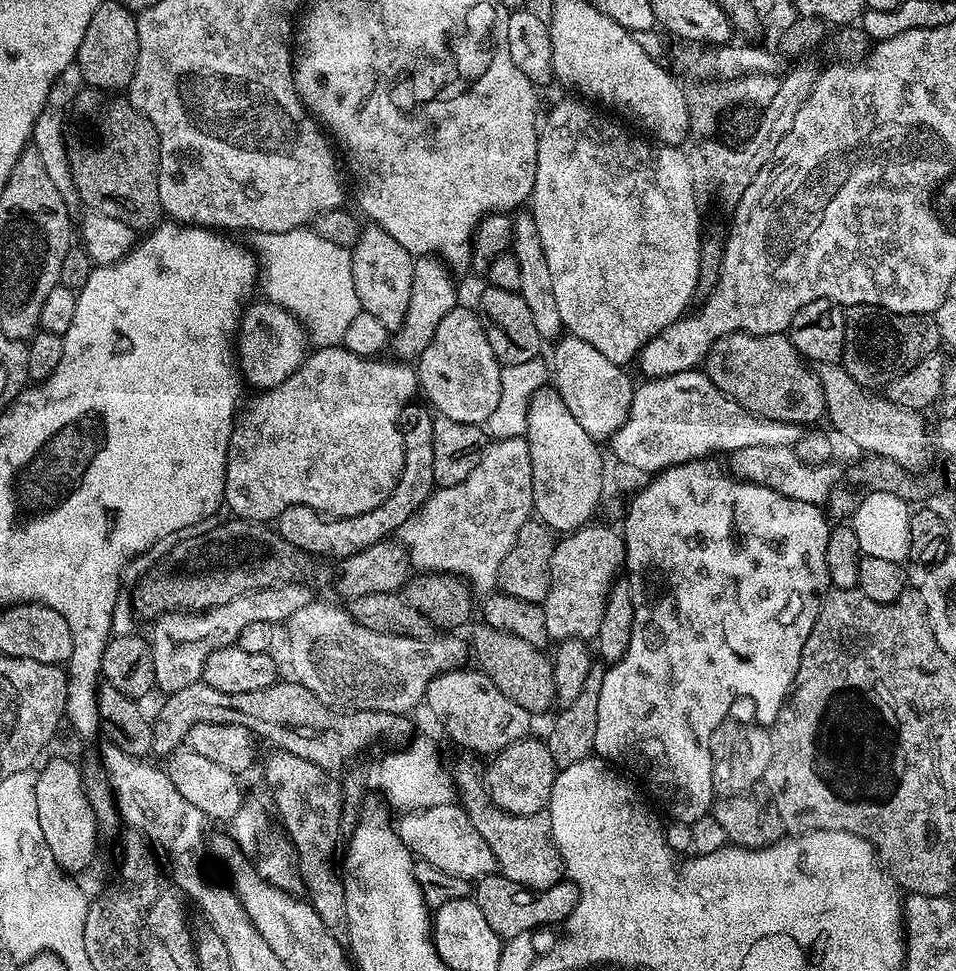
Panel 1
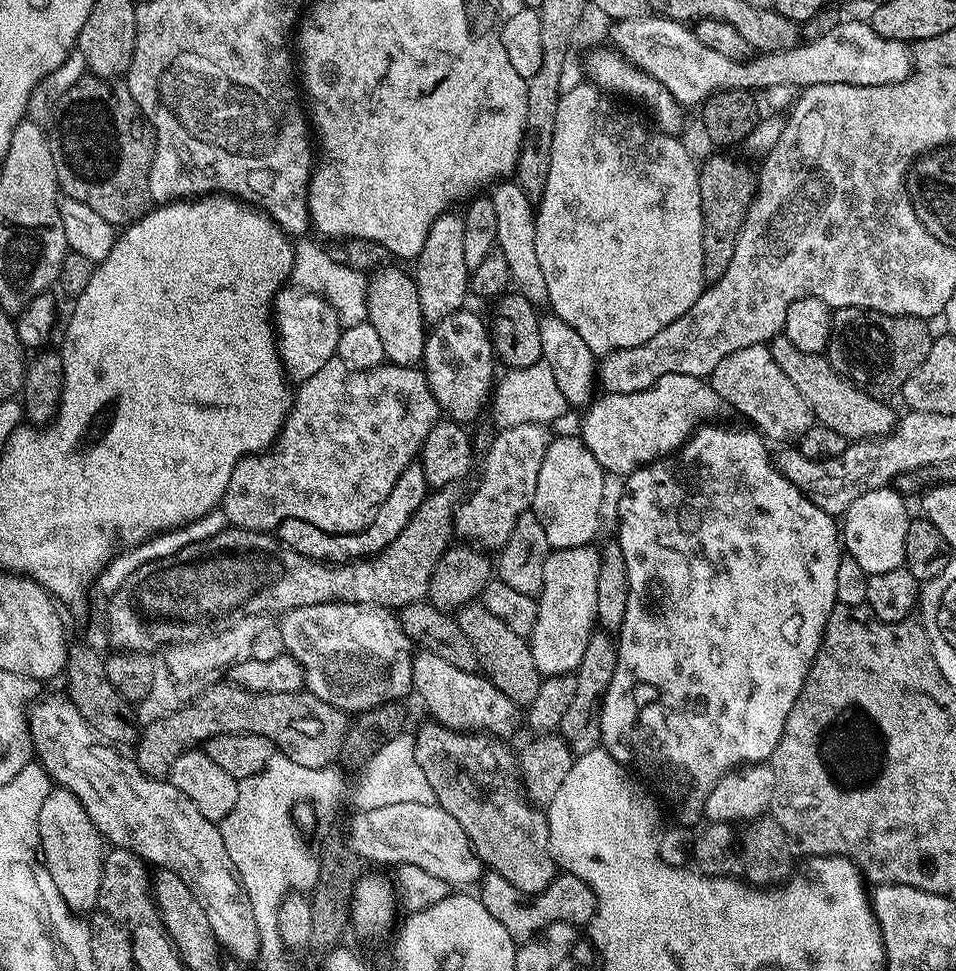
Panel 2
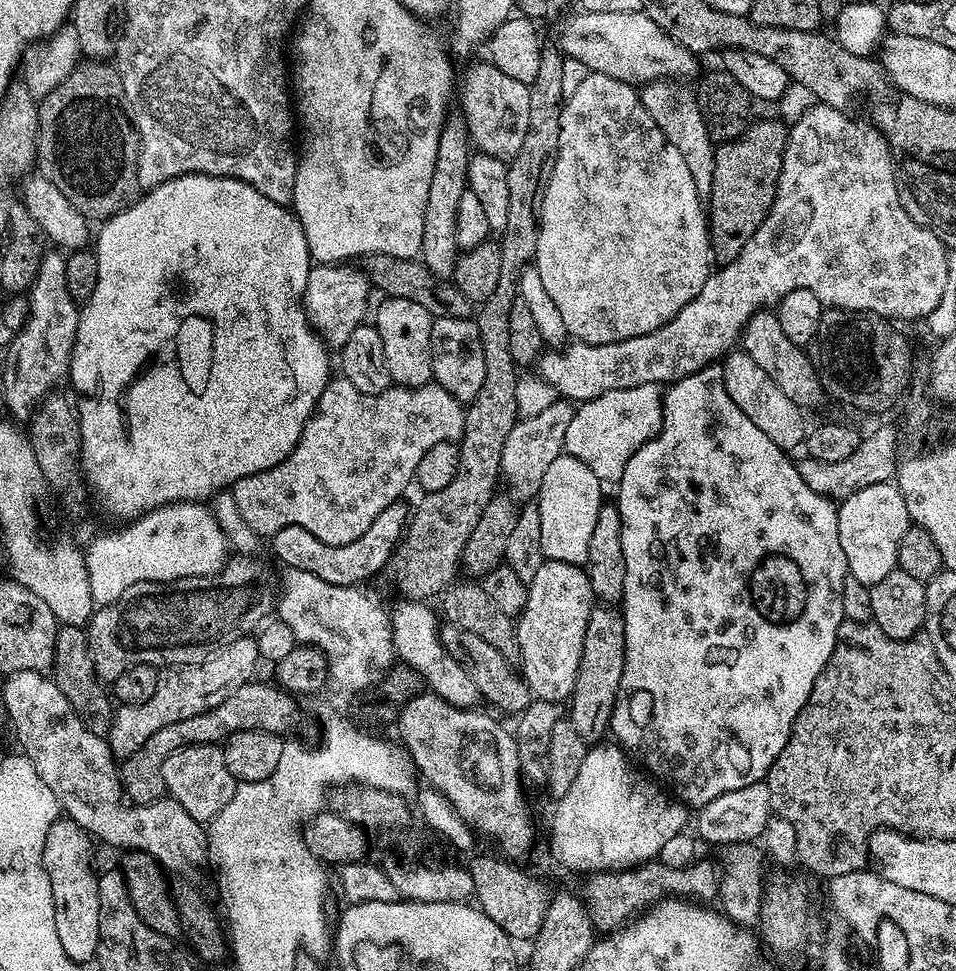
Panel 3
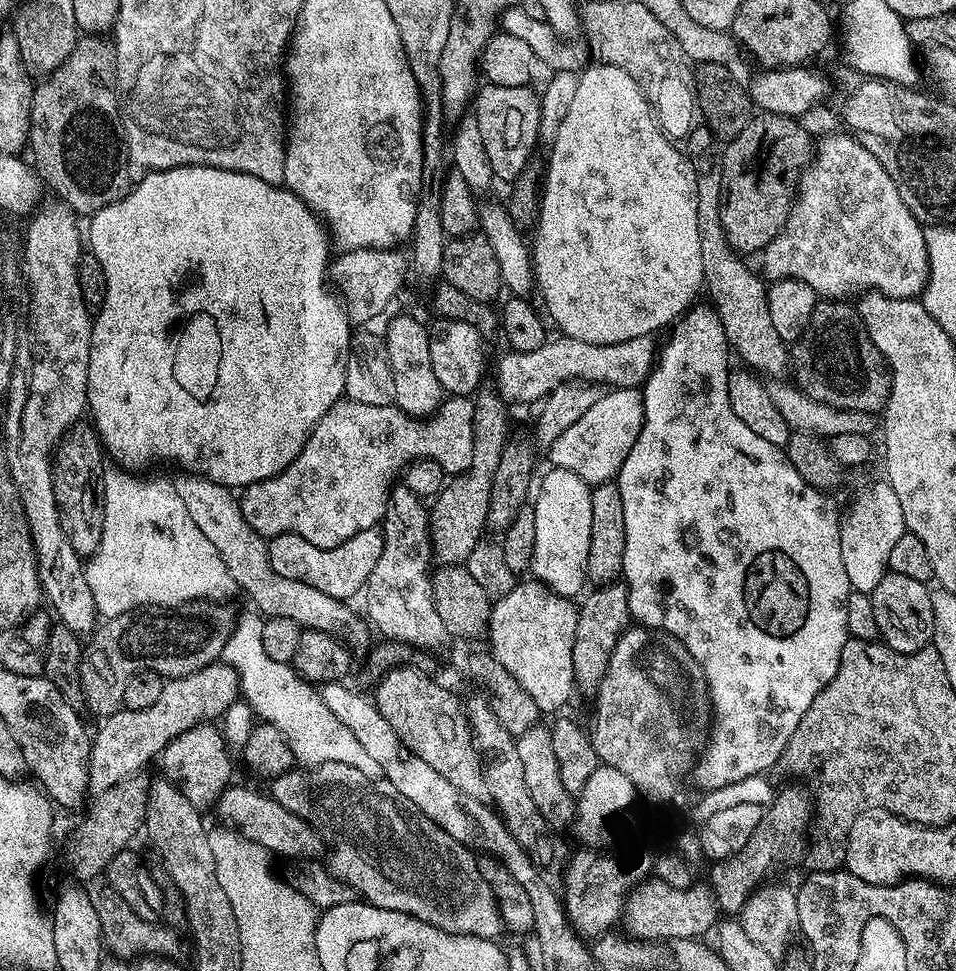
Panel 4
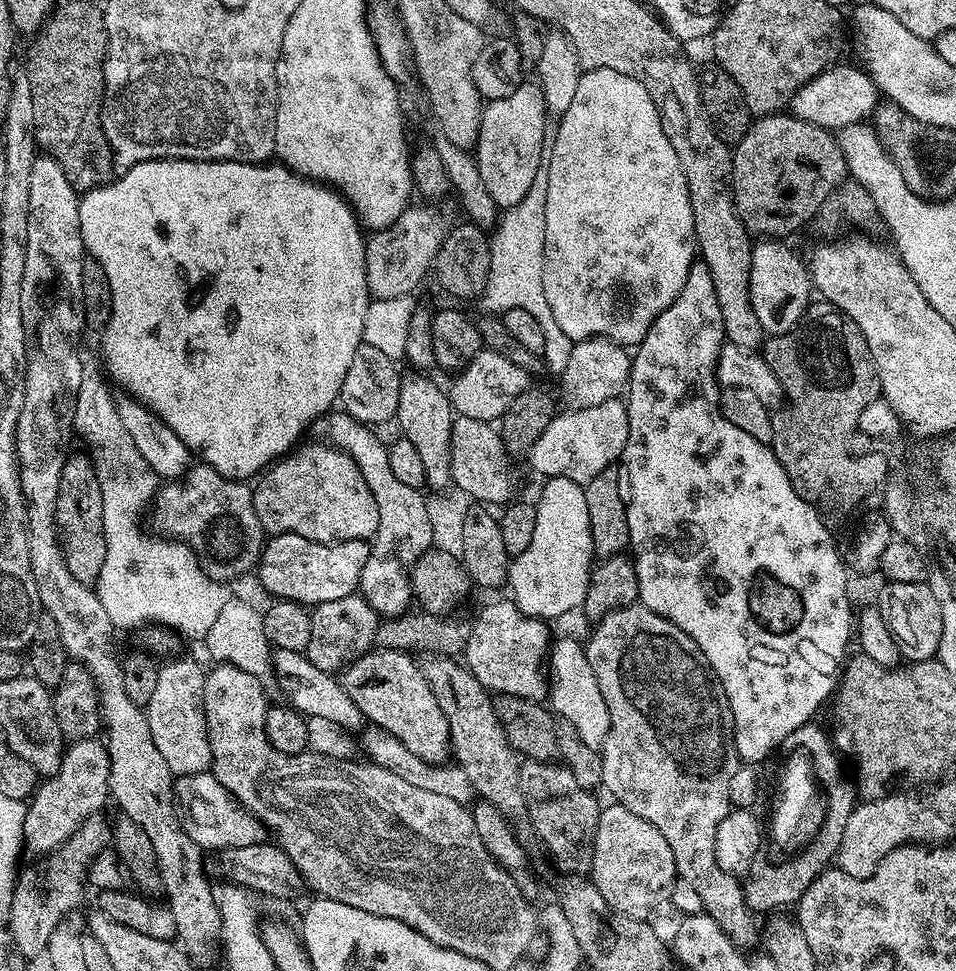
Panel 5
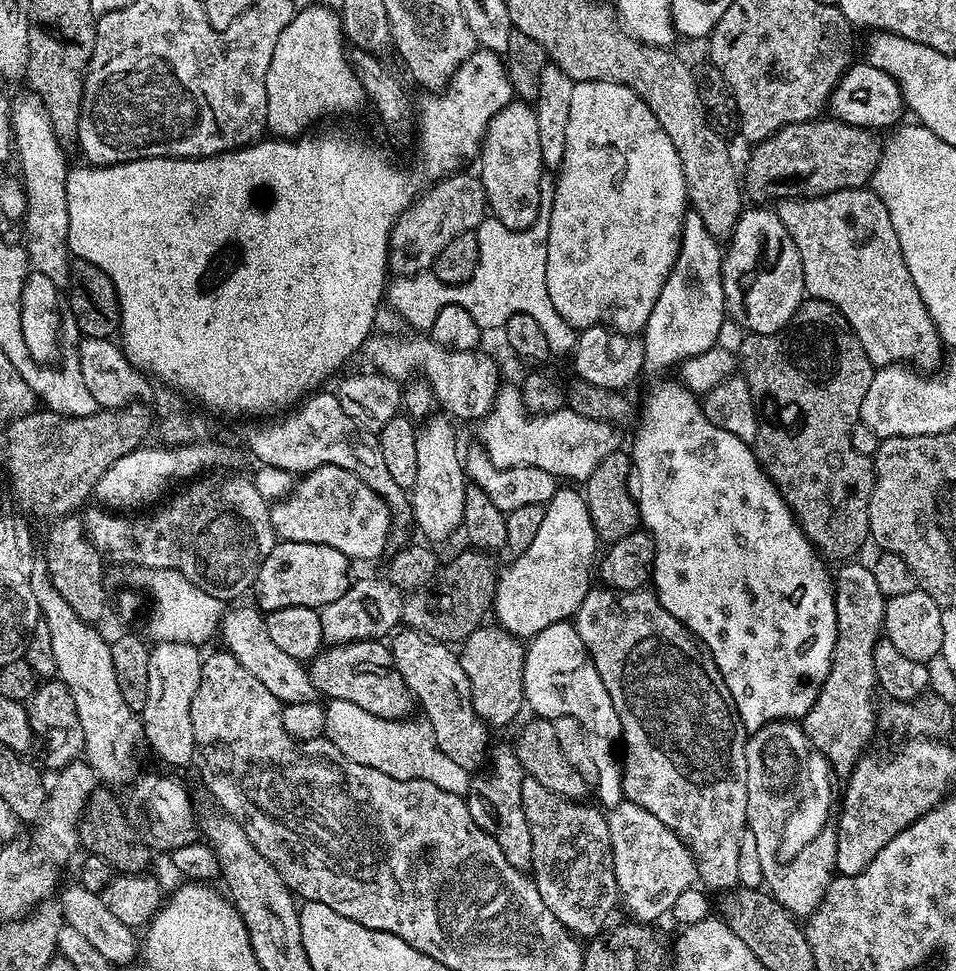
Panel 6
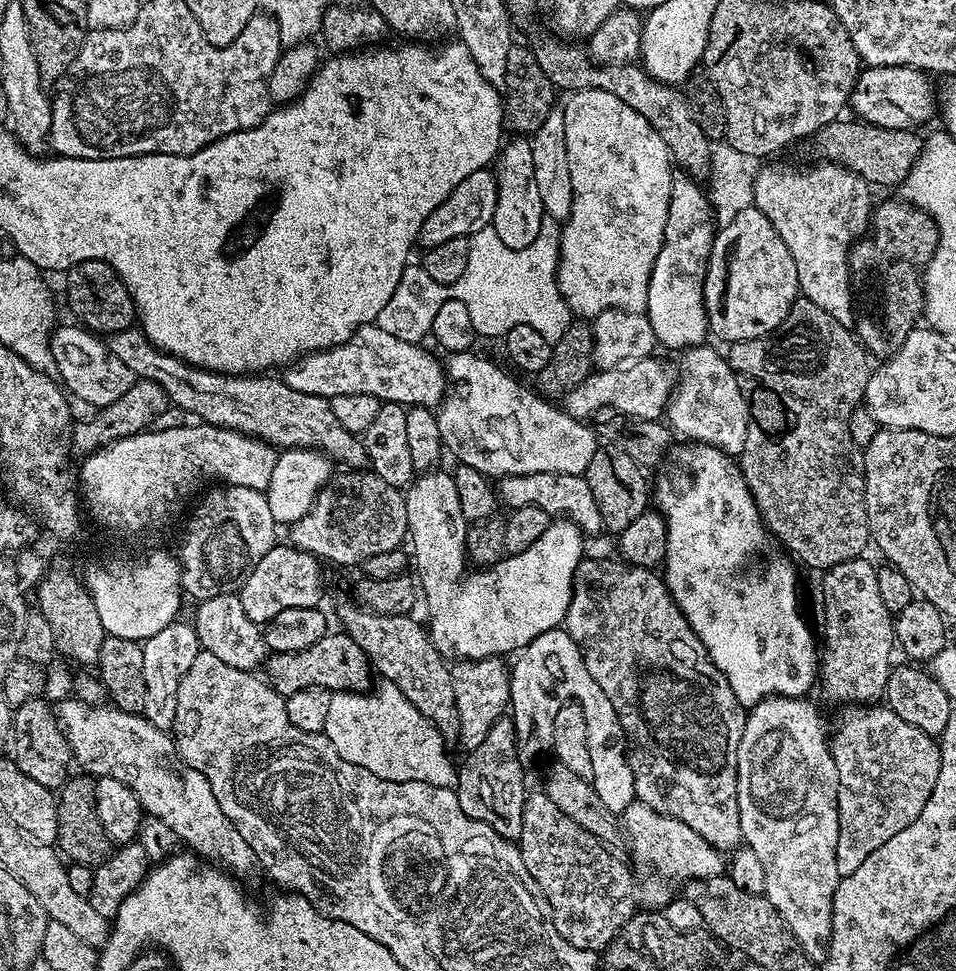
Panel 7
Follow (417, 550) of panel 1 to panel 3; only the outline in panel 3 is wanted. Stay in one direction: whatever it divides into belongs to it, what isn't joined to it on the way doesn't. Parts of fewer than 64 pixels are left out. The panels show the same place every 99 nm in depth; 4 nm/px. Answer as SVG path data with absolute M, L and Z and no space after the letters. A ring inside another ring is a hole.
M557 398L552 406L540 411L534 417L517 419L516 425L510 430L506 437L506 446L502 446L502 458L500 459L500 475L502 484L506 487L507 495L517 502L532 502L539 497L542 478L546 474L546 469L564 452L564 435L570 426L570 418L574 418L576 408L567 399Z

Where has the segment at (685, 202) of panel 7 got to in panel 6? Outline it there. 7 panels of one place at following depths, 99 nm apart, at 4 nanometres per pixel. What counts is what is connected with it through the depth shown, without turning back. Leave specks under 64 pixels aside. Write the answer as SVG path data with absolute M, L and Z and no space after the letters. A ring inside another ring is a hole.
M694 211L684 213L684 225L680 231L680 249L678 258L666 278L666 286L662 286L662 294L658 294L658 302L654 302L654 310L650 310L650 318L646 322L642 339L644 341L644 366L650 373L660 372L663 368L675 369L692 356L702 354L706 350L717 347L720 331L724 328L726 313L724 310L724 283L722 282L722 266L724 258L721 243L706 230L706 224Z

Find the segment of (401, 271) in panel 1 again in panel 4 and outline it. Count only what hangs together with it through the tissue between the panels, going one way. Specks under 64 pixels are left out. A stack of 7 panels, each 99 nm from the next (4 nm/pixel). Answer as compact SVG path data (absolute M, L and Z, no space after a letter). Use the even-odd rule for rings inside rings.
M411 314L393 315L388 331L383 335L384 345L390 358L390 374L394 374L394 403L408 416L431 417L440 409L446 393L434 374L430 363L429 329Z

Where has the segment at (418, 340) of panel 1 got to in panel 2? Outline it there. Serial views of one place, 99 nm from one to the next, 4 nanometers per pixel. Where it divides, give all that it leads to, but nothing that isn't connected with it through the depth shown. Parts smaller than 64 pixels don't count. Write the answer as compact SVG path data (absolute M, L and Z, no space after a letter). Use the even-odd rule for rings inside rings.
M449 210L436 216L426 234L426 242L414 261L414 279L418 286L418 302L422 302L422 318L425 325L442 322L450 314L465 307L464 299L470 296L470 270L466 266L462 250L462 226L464 217L459 211Z

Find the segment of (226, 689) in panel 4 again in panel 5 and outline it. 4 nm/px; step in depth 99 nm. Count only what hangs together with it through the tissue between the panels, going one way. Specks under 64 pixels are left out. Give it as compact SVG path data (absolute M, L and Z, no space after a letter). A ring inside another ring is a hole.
M99 739L78 740L67 745L60 769L47 777L27 801L28 814L24 823L27 851L49 854L61 848L82 826L86 818L97 815L104 803L109 803L108 750Z

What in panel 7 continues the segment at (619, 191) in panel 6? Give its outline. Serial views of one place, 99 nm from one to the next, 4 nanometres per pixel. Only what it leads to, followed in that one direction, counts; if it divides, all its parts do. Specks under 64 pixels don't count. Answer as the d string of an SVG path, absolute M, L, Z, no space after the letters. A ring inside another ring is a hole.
M582 88L571 93L568 101L562 104L564 117L566 118L566 155L570 157L570 182L574 182L574 202L567 220L563 221L560 229L560 261L556 271L556 281L560 287L560 293L568 309L580 318L594 318L602 314L602 310L622 310L623 312L644 312L648 307L648 287L650 286L650 274L654 270L654 258L658 258L658 250L662 250L662 238L666 230L666 212L670 210L670 182L674 175L674 165L671 156L668 155L666 142L622 98L610 94L601 88Z

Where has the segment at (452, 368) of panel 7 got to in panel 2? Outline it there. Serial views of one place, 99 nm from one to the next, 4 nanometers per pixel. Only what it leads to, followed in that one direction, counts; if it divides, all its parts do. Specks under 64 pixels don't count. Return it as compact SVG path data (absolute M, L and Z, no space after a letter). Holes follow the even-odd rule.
M666 374L646 390L634 394L609 392L593 399L587 405L588 413L578 435L609 477L626 478L643 464L653 464L679 452L697 426L719 417L716 415L720 408L720 396L707 379L690 374Z

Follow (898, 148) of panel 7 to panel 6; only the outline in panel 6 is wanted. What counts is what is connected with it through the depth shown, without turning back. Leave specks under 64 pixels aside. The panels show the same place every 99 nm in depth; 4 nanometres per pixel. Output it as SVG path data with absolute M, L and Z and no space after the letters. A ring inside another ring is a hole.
M817 118L806 123L792 123L776 131L770 138L759 141L752 149L751 158L744 166L746 190L756 202L773 202L781 199L812 199L837 192L838 189L863 187L880 161L879 143L867 129L850 126L835 118Z

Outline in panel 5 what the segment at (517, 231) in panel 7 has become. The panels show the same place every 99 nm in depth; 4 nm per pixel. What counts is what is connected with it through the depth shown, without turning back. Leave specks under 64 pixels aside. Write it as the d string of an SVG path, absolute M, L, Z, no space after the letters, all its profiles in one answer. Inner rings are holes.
M522 82L514 94L506 98L489 100L483 105L482 119L480 122L480 138L476 142L475 151L478 153L478 163L482 182L490 190L490 196L494 198L497 209L507 210L518 206L522 198L526 198L526 190L534 186L534 174L538 174L538 166L546 160L546 140L544 144L544 95L539 83Z

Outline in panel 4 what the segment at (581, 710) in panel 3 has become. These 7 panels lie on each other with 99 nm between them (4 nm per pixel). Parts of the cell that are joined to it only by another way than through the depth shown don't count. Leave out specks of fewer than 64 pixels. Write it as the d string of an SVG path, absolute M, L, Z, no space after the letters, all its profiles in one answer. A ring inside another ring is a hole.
M613 582L593 587L591 590L593 592L589 591L578 604L578 626L574 630L574 650L572 651L576 684L584 687L588 694L594 694L598 690L610 654L620 635L630 627L632 620L627 584Z

